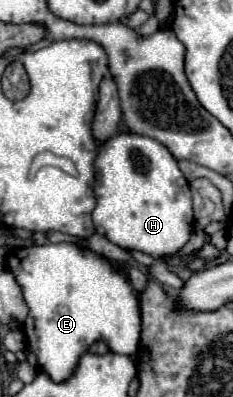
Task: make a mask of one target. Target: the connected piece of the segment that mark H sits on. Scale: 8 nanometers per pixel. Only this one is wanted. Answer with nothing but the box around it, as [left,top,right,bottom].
[93,133,193,259]

